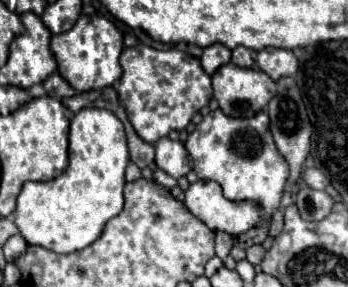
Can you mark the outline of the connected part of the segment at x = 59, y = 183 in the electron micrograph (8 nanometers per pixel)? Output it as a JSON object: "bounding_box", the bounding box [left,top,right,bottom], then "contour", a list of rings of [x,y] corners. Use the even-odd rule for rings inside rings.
{"bounding_box":[16,108,128,254],"contour":[[[84,108],[80,110],[72,122],[68,137],[68,168],[54,180],[48,182],[26,182],[20,190],[16,202],[16,226],[28,244],[36,244],[48,248],[56,254],[70,254],[76,250],[86,248],[94,240],[100,238],[104,224],[118,216],[124,208],[124,170],[128,164],[128,148],[126,148],[126,134],[120,120],[108,112],[98,108]]]}

